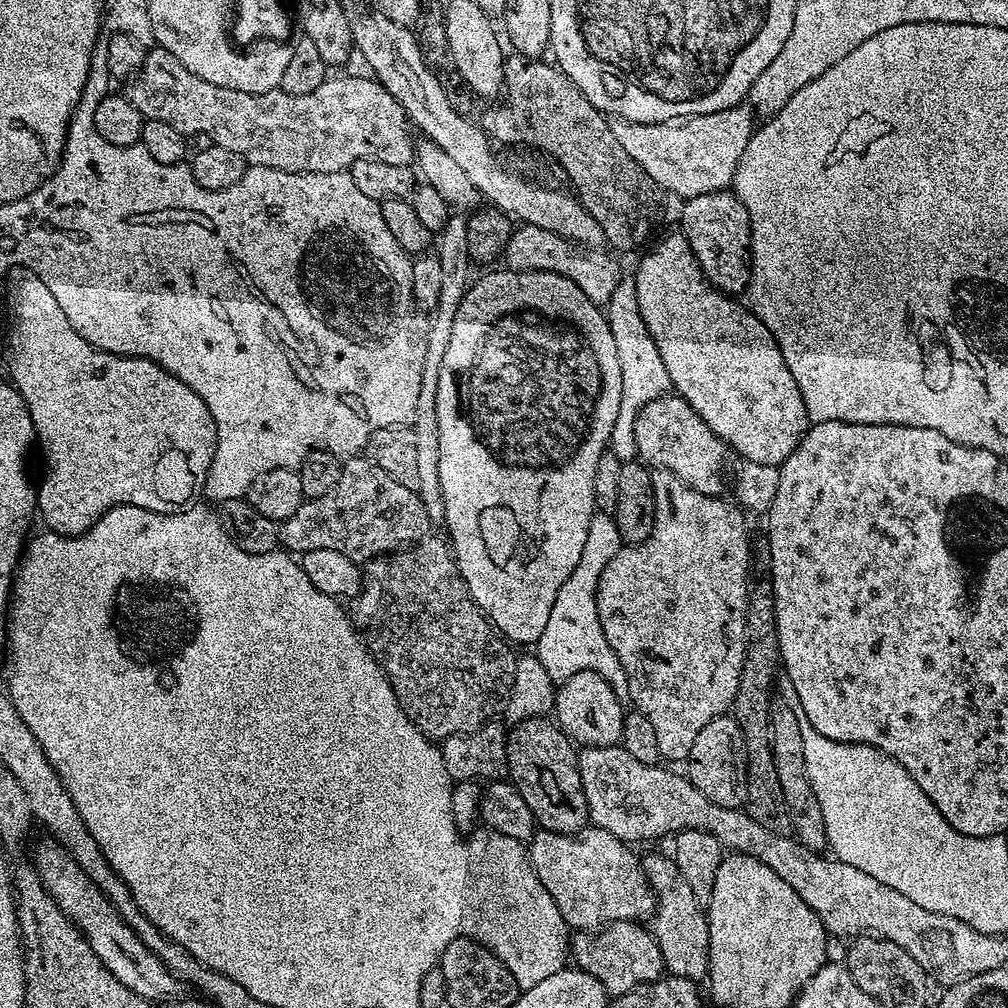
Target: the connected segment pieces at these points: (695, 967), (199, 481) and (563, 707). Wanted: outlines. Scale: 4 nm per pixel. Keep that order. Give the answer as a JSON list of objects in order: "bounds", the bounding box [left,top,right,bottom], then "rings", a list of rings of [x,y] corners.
[{"bounds":[643,856,708,982],"rings":[[[644,856],[643,867],[652,893],[655,912],[651,917],[650,932],[661,950],[664,967],[671,975],[700,982],[708,974],[708,918],[701,901],[676,867],[676,861],[664,856]]]},{"bounds":[7,266,216,536],"rings":[[[17,266],[7,273],[8,279],[8,308],[14,316],[12,333],[8,336],[8,344],[12,347],[12,357],[8,360],[8,368],[12,371],[11,383],[15,384],[20,397],[26,402],[28,413],[32,419],[32,430],[38,441],[38,448],[44,451],[44,460],[48,463],[49,472],[44,481],[38,484],[38,512],[49,529],[62,536],[78,536],[93,528],[103,518],[117,500],[133,500],[136,504],[148,507],[174,509],[180,507],[181,502],[194,497],[195,491],[204,486],[212,459],[216,453],[216,423],[202,398],[190,390],[174,374],[170,374],[160,364],[153,360],[141,360],[135,356],[115,356],[113,352],[101,352],[89,340],[82,338],[62,310],[56,297],[53,285],[35,267]]]},{"bounds":[554,672,625,748],"rings":[[[579,672],[559,685],[554,701],[554,720],[577,745],[590,748],[619,745],[625,715],[625,705],[596,672]]]}]

